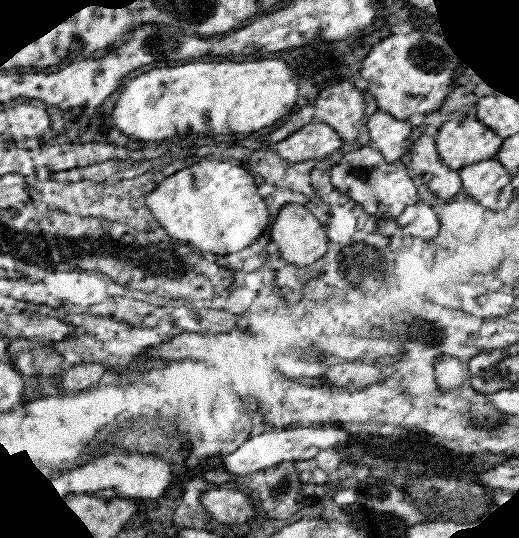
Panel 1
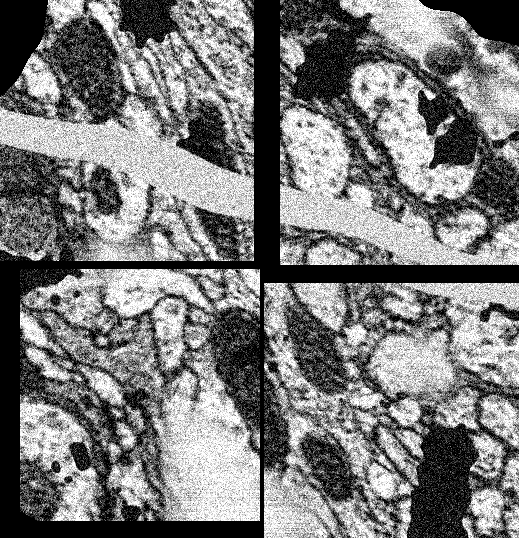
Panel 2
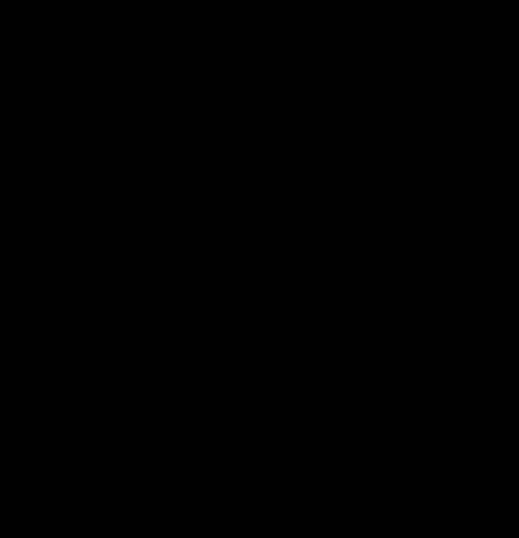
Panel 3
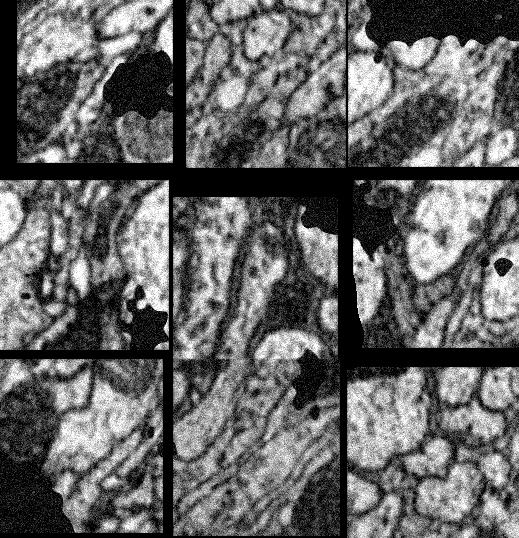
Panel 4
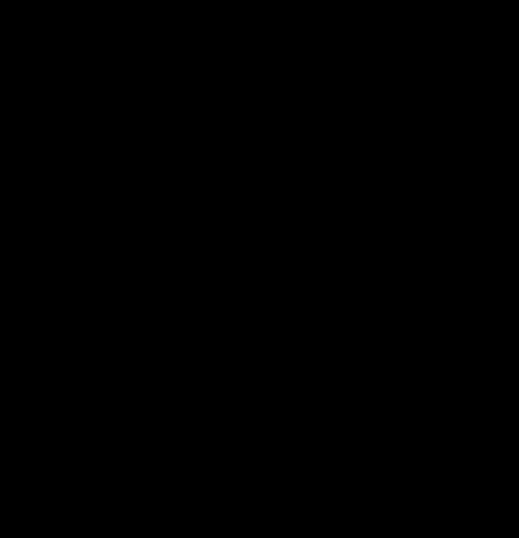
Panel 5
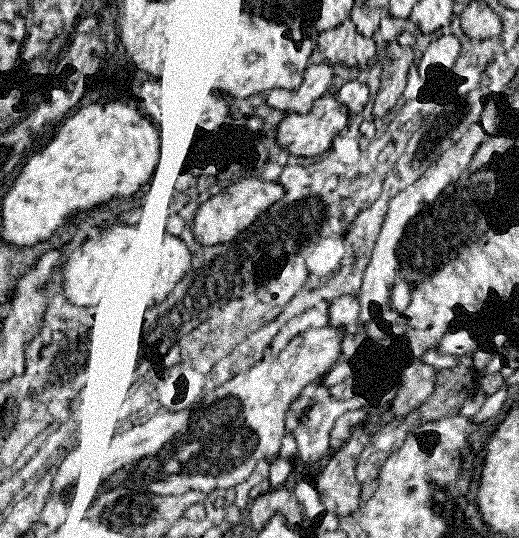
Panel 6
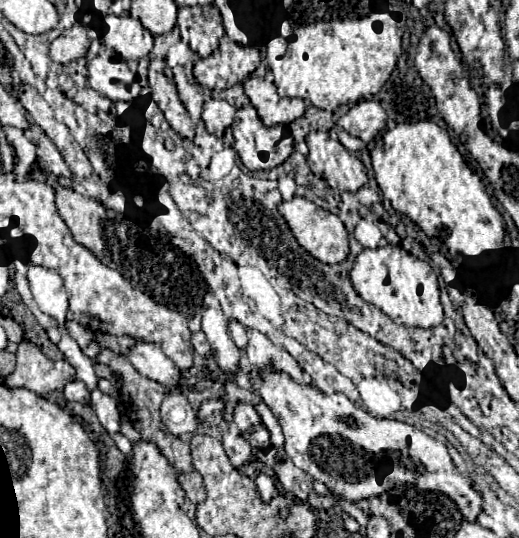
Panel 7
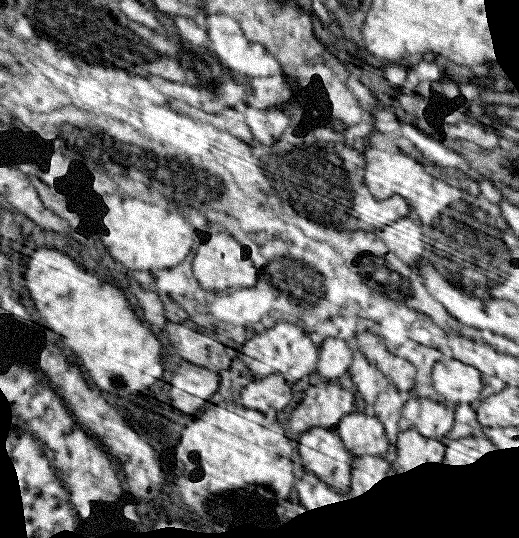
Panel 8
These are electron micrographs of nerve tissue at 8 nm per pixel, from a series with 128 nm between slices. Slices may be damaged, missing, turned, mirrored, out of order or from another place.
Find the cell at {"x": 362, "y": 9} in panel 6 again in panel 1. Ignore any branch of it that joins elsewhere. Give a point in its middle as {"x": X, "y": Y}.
{"x": 484, "y": 182}

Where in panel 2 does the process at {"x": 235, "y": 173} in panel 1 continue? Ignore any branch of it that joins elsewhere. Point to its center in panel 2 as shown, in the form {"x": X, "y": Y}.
{"x": 319, "y": 156}

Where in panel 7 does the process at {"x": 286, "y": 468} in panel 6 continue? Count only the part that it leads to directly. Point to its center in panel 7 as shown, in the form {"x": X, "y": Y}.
{"x": 294, "y": 481}

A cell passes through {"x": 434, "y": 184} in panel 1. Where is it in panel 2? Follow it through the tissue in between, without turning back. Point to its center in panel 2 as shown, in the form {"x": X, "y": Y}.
{"x": 452, "y": 417}

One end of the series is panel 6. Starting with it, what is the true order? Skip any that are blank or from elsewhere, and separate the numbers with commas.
6, 7, 2, 4, 8, 1

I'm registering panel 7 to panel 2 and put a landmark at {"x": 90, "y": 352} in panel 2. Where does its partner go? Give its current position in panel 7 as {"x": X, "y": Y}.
{"x": 158, "y": 443}

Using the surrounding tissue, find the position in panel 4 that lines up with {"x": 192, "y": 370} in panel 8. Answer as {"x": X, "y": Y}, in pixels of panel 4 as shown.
{"x": 357, "y": 503}

